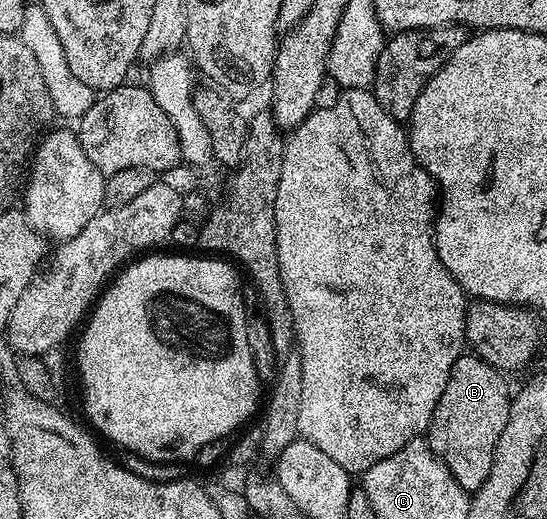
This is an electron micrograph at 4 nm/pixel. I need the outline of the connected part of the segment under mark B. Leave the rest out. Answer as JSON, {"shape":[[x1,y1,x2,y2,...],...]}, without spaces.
{"shape":[[463,353,452,365,448,385,440,393,436,413,424,436,436,453,436,457,452,473,452,477,467,492,478,491,488,473,492,473,492,461,496,457,496,445,504,425,508,425,508,413,512,390,506,384,507,376,485,363,473,353]]}

